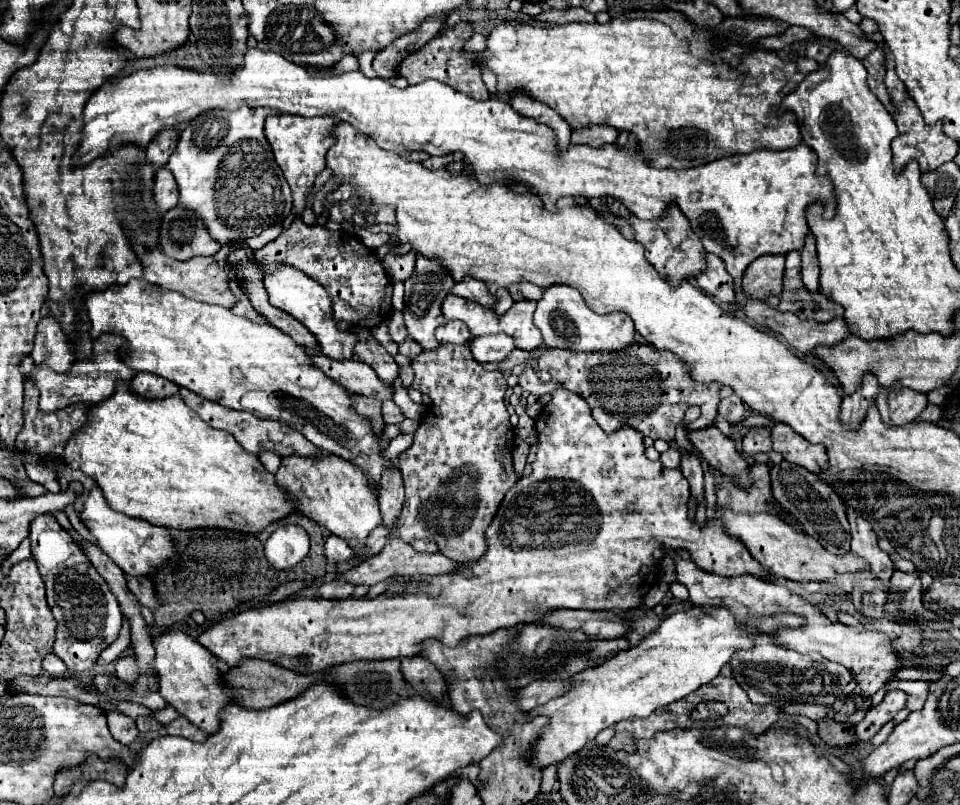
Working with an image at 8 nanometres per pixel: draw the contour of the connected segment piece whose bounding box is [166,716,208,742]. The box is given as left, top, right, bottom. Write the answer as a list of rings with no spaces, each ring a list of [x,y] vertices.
[[[184,716],[176,718],[174,722],[170,722],[166,726],[168,734],[170,736],[182,736],[182,738],[188,738],[188,740],[194,740],[194,742],[204,742],[208,738],[208,734],[196,726],[192,726]]]

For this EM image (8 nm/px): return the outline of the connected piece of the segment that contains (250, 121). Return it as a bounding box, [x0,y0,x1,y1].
[168,106,292,244]

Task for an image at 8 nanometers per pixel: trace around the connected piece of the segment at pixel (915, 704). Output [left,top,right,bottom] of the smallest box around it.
[892,680,928,710]

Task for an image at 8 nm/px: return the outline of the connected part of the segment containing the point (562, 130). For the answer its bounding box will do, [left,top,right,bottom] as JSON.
[508,90,572,152]

